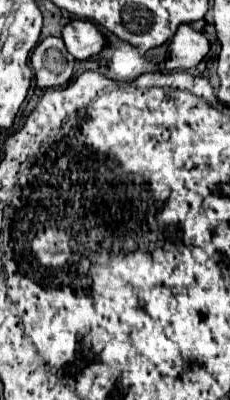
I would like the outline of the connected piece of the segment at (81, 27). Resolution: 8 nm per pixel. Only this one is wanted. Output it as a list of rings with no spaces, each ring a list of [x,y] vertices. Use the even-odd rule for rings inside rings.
[[[73,20],[63,28],[61,34],[67,52],[75,56],[77,60],[87,60],[89,56],[101,52],[105,46],[103,34],[97,30],[97,26],[89,20]]]

